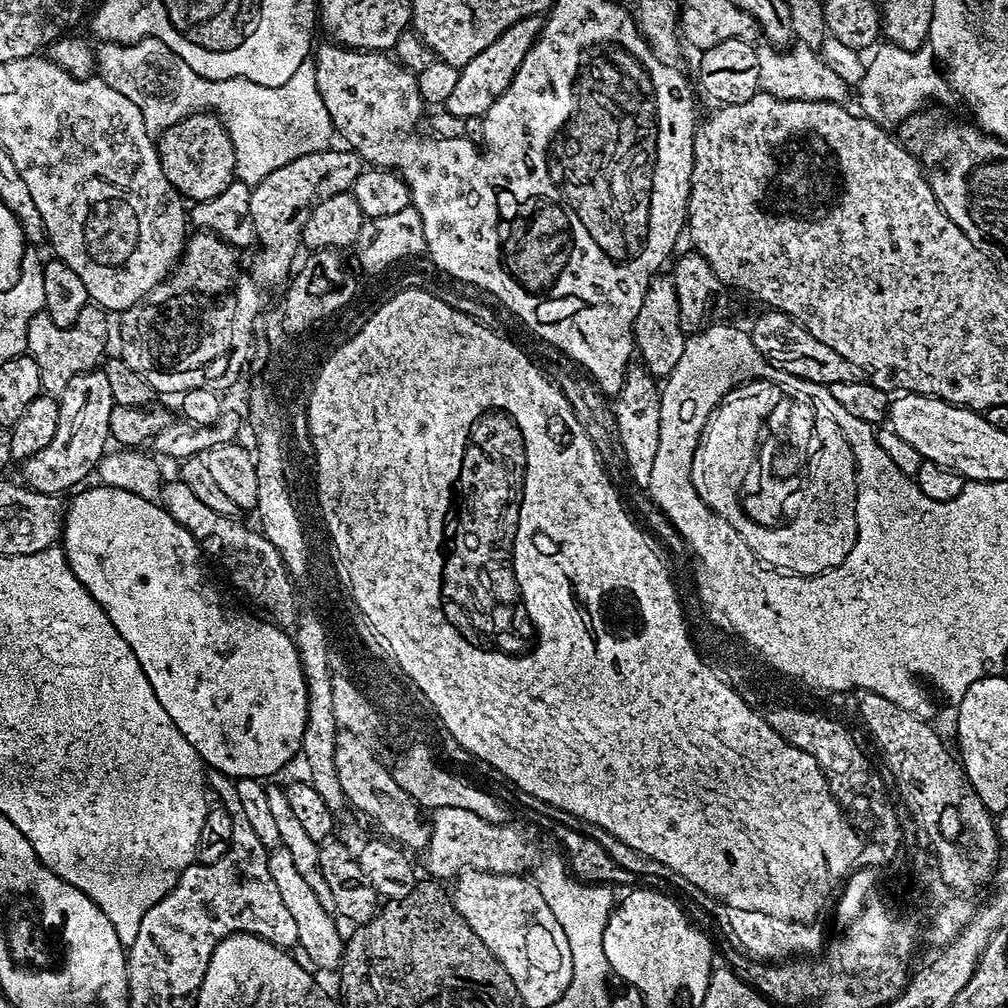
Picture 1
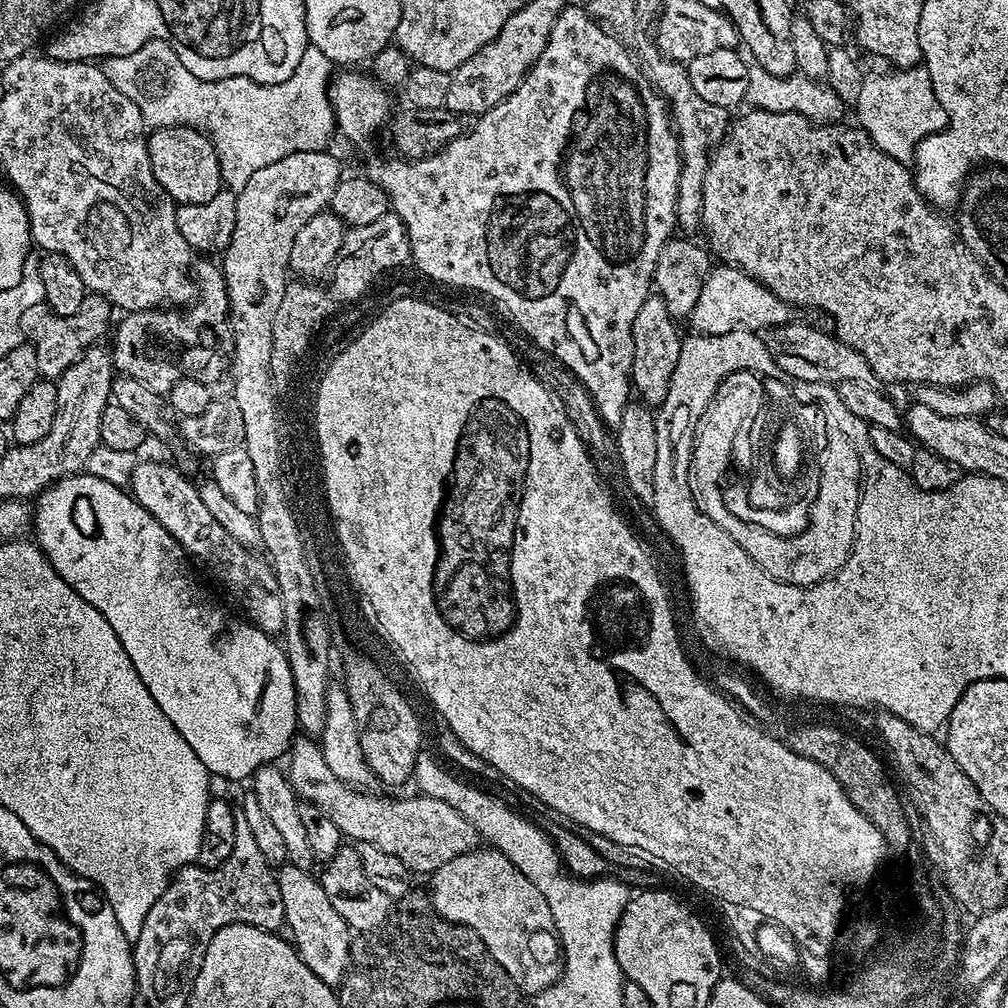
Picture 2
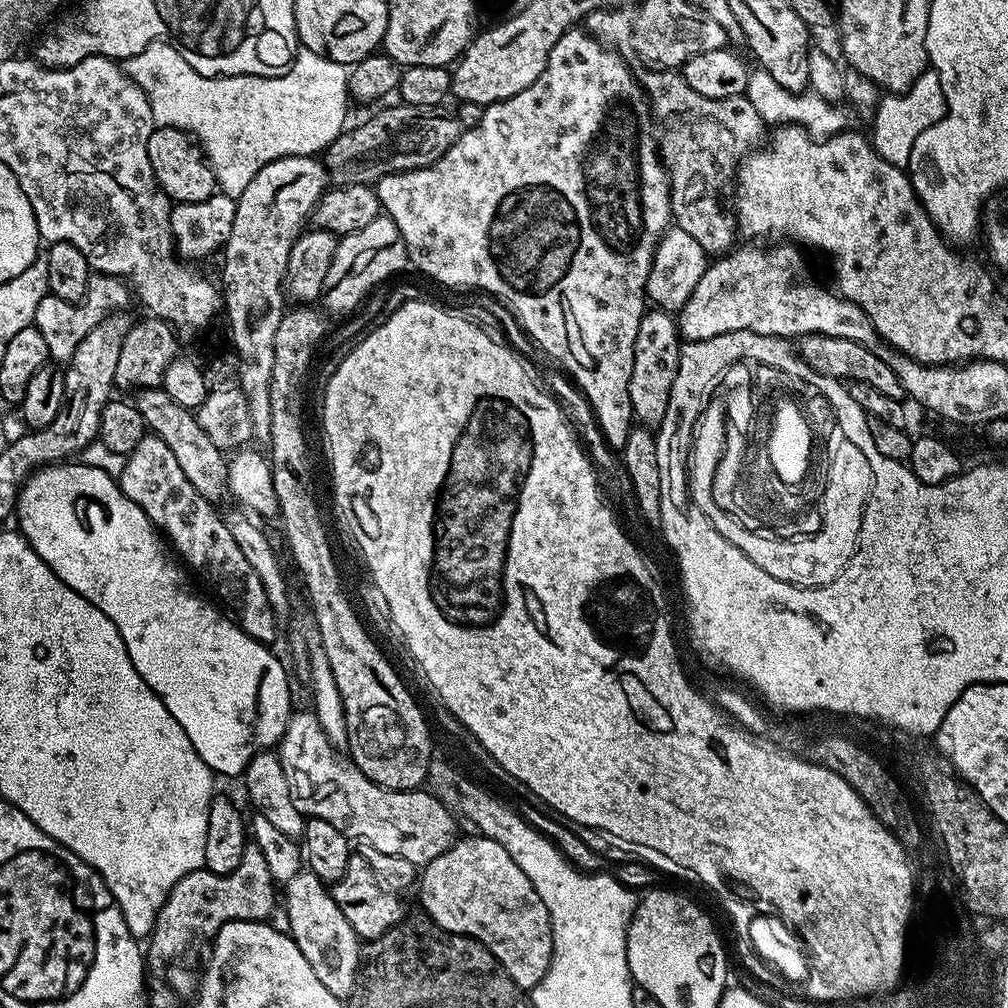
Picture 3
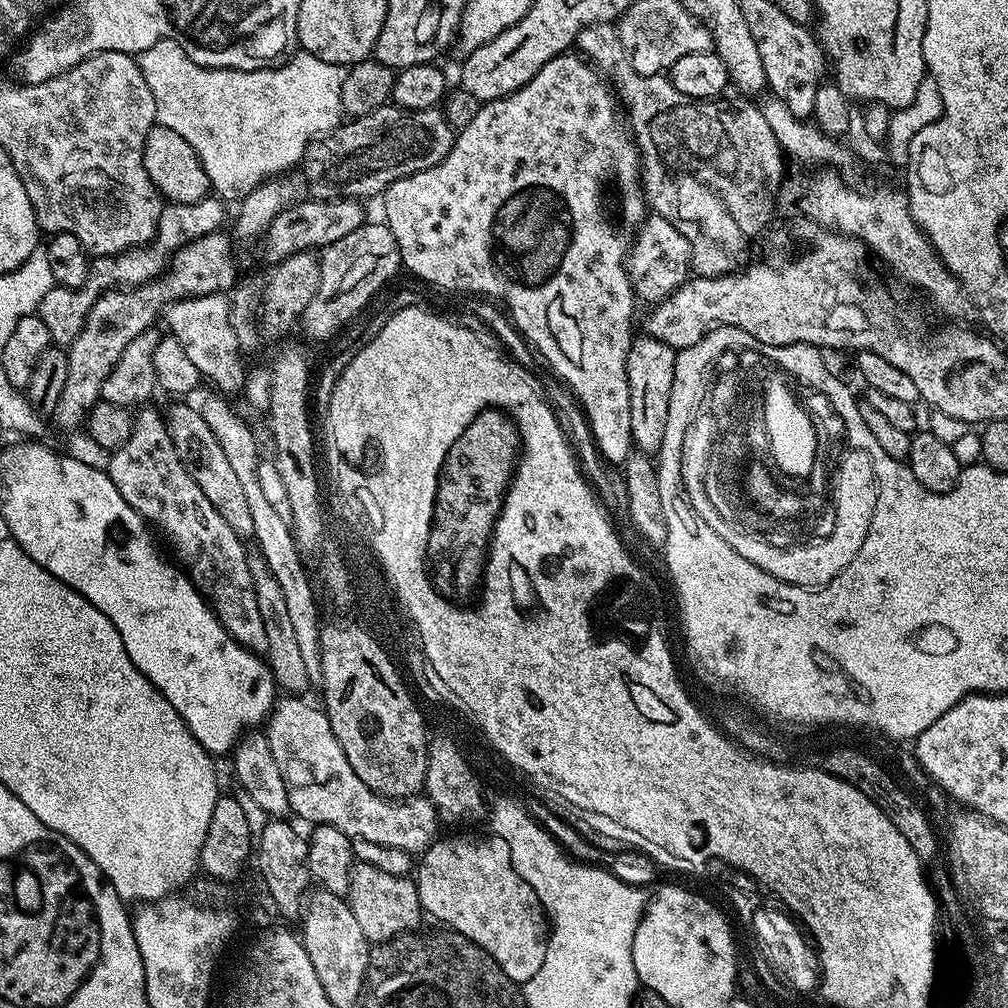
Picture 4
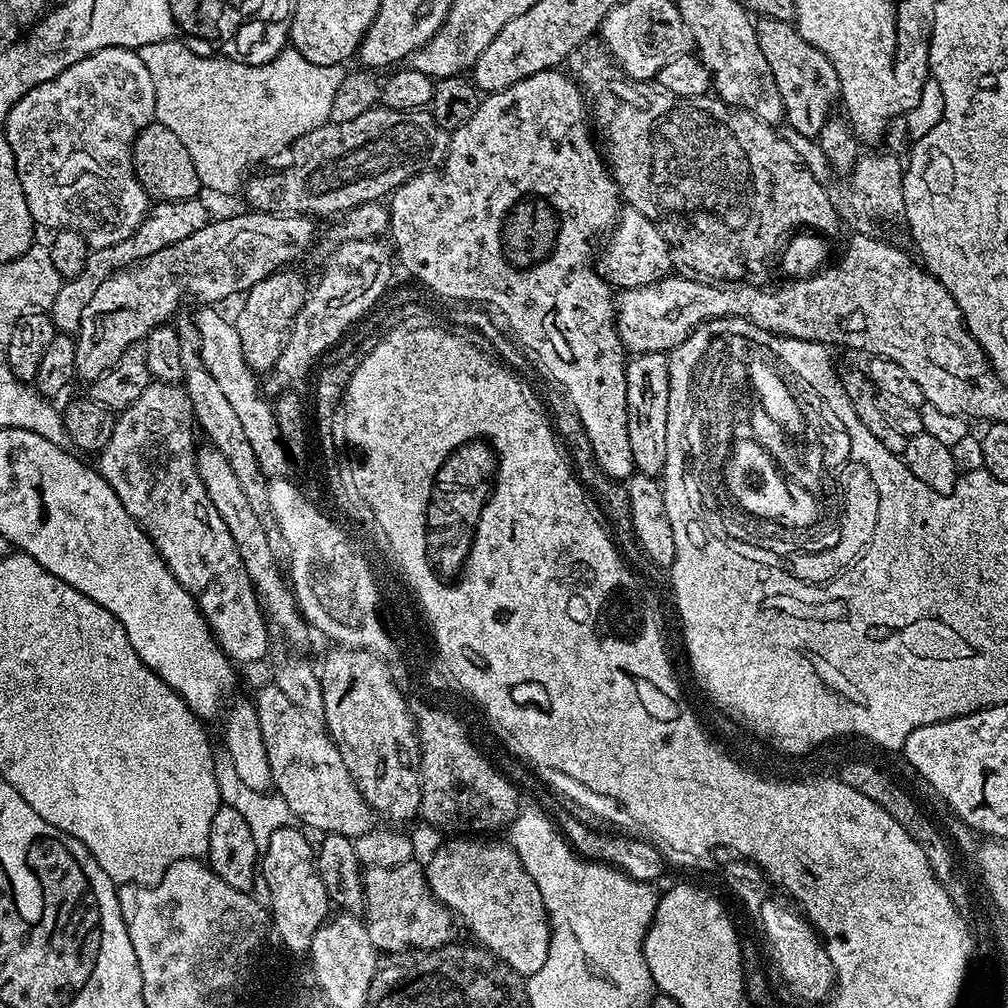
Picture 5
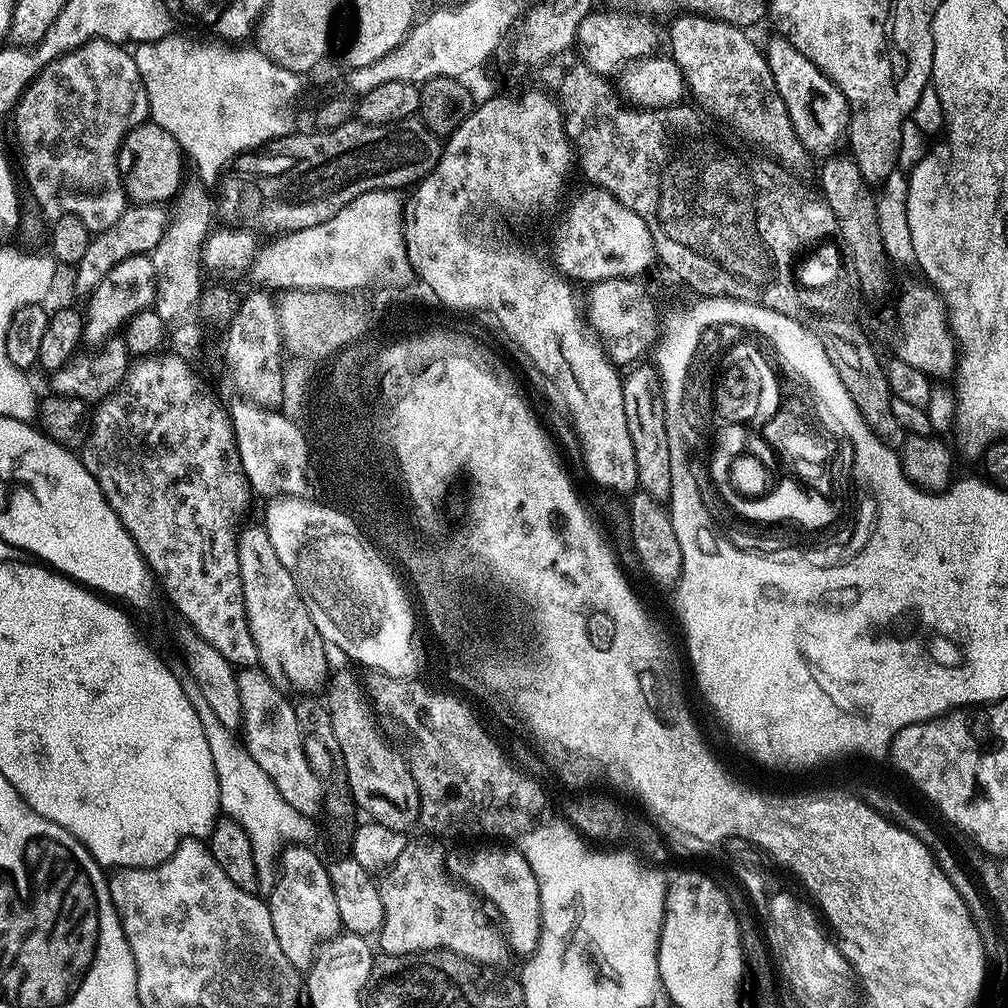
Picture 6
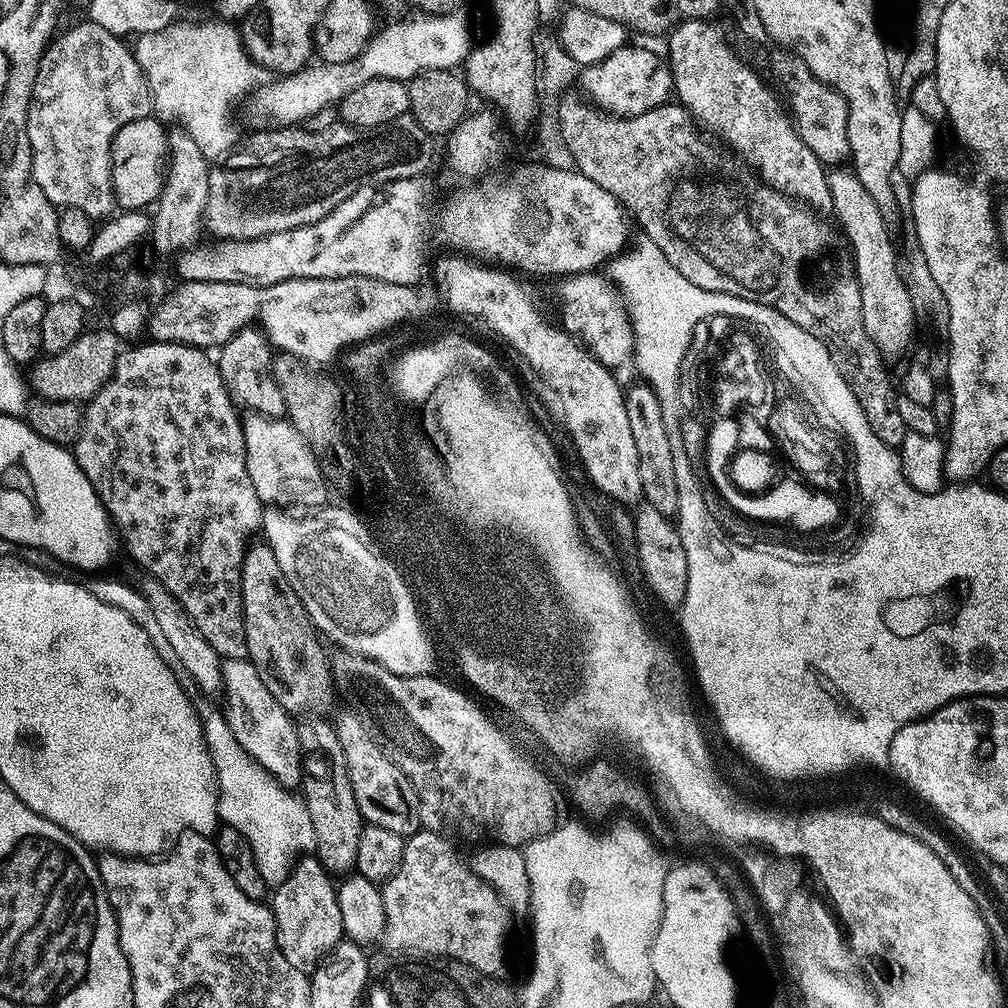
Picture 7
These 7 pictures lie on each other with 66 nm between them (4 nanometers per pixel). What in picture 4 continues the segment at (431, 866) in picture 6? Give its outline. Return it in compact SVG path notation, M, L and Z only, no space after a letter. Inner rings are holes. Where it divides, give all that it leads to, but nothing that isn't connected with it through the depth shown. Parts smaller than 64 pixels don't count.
M353 863L346 899L358 927L362 934L366 934L368 943L372 946L387 944L395 936L417 931L421 927L420 919L425 919L426 916L420 905L415 879L386 874L369 864Z

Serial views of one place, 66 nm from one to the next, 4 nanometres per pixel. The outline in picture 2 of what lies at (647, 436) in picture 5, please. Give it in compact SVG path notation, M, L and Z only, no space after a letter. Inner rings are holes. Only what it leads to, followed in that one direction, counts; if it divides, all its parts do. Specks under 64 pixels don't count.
M649 294L634 318L632 387L635 395L649 406L659 406L666 398L670 390L670 378L674 378L674 366L678 366L682 332L676 329L676 324L677 317L670 314L666 302L658 294Z

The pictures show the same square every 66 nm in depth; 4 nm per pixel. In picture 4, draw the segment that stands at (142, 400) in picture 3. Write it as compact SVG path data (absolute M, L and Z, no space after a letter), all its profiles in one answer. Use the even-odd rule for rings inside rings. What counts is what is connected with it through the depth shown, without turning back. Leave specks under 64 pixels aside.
M187 402L170 405L168 412L166 411L166 423L170 438L174 442L176 456L184 464L190 478L198 482L198 490L206 494L210 506L214 506L214 510L222 514L226 526L230 526L236 536L251 537L254 530L254 518L250 518L250 505L246 503L246 493L242 490L238 477L234 475L234 469L230 466L230 461L226 459L226 453L222 451L218 438L214 438L214 430L206 426L206 422L195 410L190 410Z

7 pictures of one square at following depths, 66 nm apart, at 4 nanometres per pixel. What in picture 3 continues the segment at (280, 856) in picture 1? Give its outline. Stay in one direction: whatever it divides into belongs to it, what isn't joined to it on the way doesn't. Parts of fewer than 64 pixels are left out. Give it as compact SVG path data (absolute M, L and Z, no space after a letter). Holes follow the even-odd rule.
M302 870L291 876L283 887L282 908L288 911L287 931L298 950L302 950L306 962L310 962L314 974L318 974L322 986L326 986L330 994L347 998L352 993L360 969L362 941L354 926L346 922L346 914L338 910L338 902L334 902L329 885L314 873Z

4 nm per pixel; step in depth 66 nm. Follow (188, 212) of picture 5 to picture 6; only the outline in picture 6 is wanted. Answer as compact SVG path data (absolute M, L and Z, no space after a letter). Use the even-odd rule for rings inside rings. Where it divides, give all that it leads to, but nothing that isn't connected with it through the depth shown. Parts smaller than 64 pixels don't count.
M133 203L122 214L118 222L105 232L95 233L91 237L86 254L83 255L79 264L75 265L76 272L76 292L81 298L87 297L122 262L131 256L146 256L156 249L158 242L168 233L170 223L170 212L167 207L159 204L138 204Z

